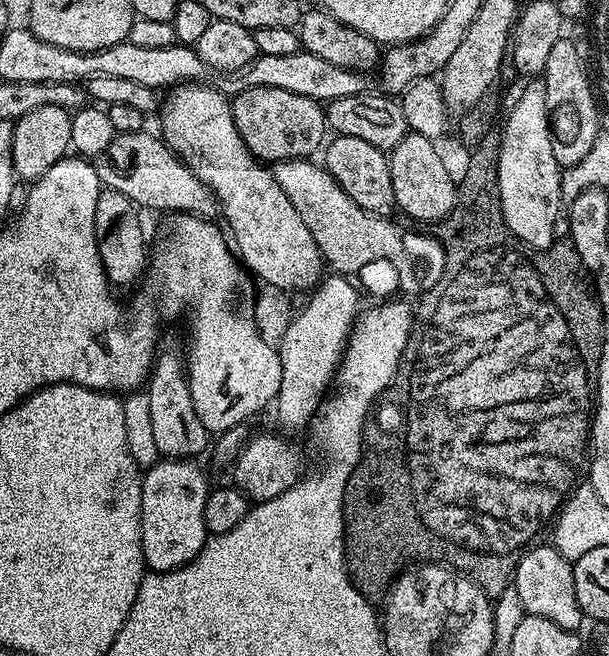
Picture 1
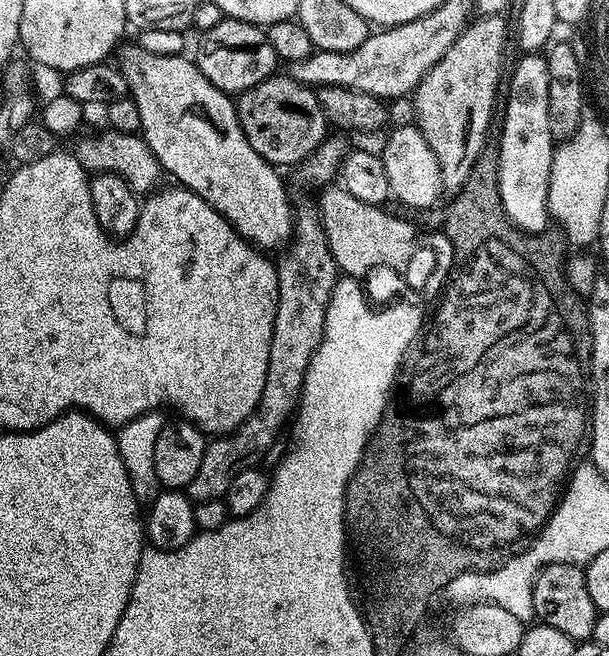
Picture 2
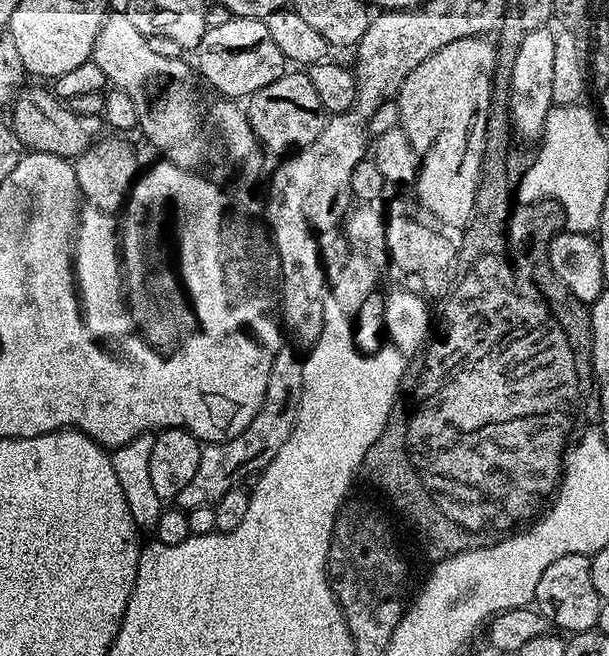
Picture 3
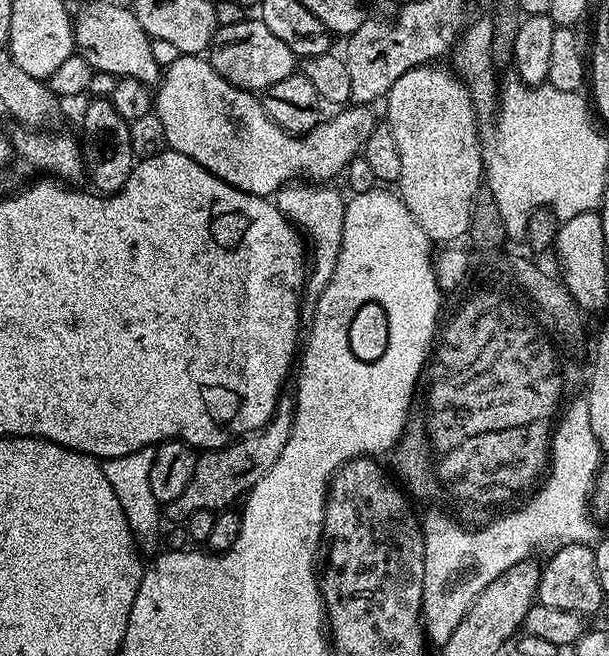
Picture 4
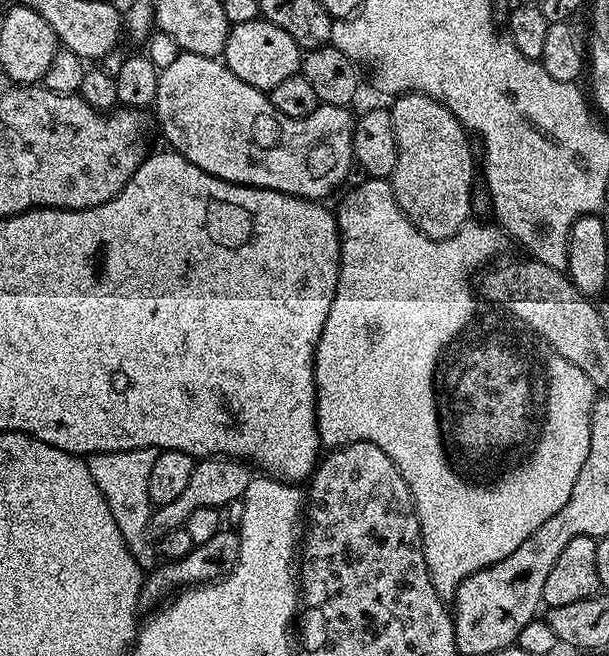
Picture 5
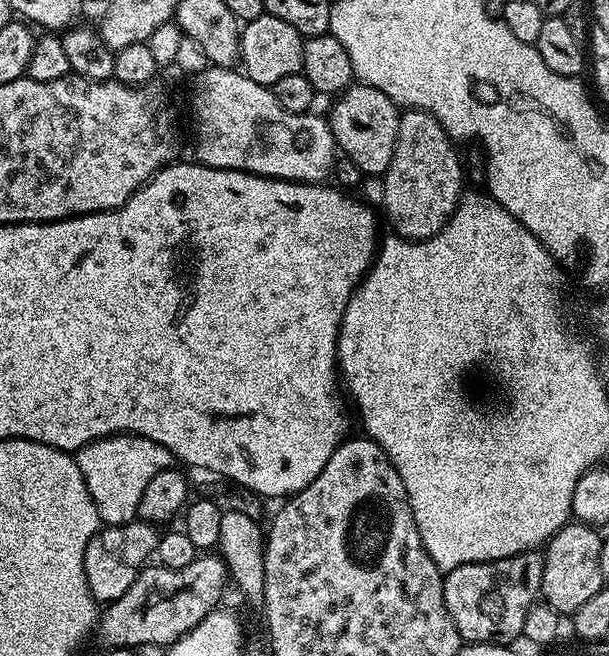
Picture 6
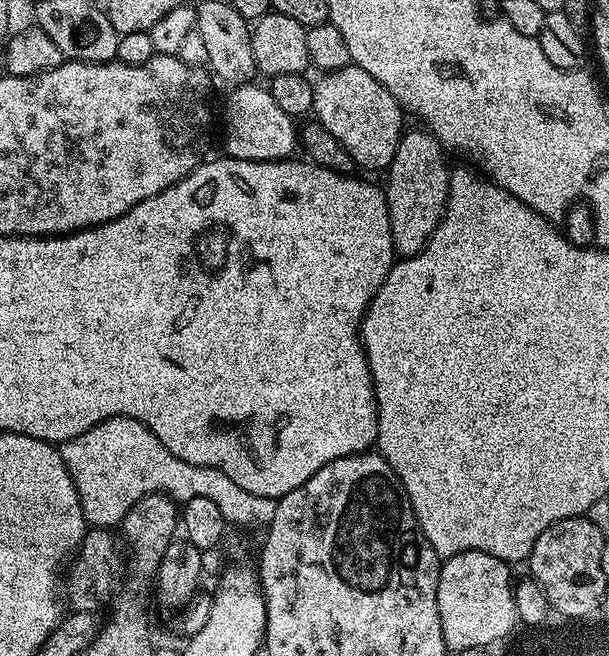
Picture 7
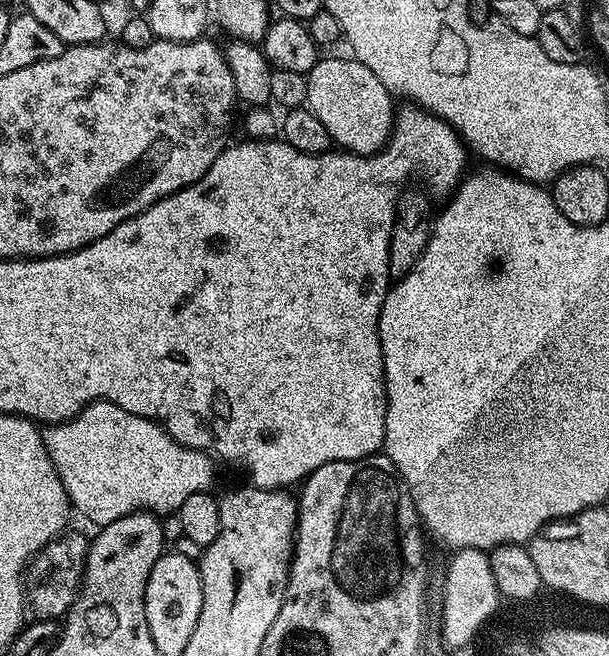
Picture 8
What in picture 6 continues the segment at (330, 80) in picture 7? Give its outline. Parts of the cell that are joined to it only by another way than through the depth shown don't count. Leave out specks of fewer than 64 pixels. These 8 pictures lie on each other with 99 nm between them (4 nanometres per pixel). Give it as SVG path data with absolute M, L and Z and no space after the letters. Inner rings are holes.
M353 82L331 104L332 116L327 117L327 122L332 128L337 149L350 157L365 177L383 177L394 158L401 109L382 90L374 90L374 86L359 82Z

